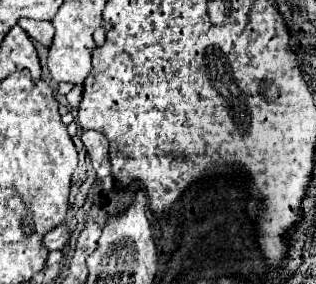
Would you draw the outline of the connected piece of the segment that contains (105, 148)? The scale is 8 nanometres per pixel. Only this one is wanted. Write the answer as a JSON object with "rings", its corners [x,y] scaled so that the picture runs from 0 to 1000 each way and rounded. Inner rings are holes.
{"rings":[[[263,461],[263,511],[269,532],[288,560],[288,581],[307,609],[313,630],[339,623],[351,609],[351,574],[345,560],[345,500],[320,468],[307,461]]]}

